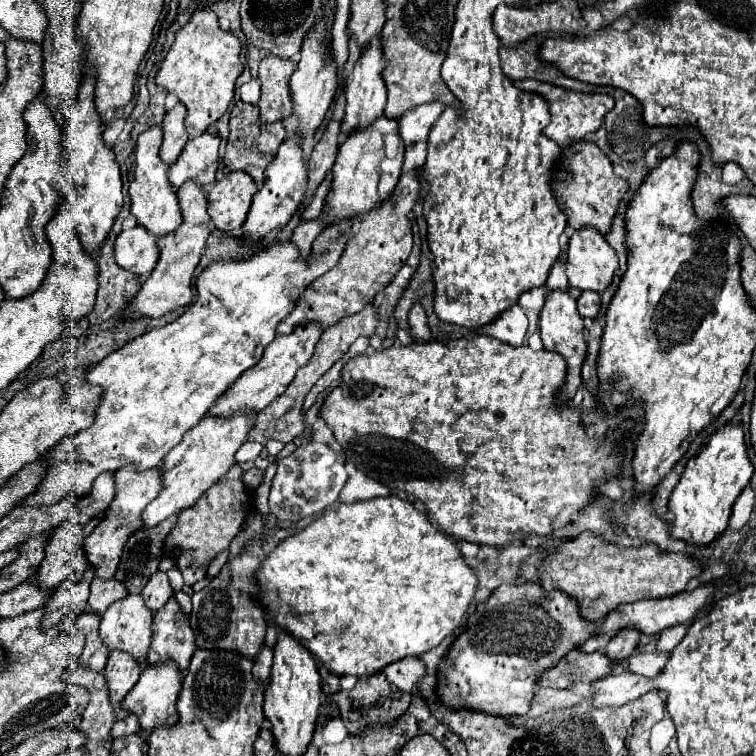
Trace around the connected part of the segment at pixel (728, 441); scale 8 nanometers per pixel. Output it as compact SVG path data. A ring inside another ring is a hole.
M724 425L720 427L700 449L696 457L686 463L686 469L674 487L668 511L672 513L670 537L682 539L694 545L712 543L728 527L732 505L736 503L742 489L750 483L754 467L746 453L742 425Z

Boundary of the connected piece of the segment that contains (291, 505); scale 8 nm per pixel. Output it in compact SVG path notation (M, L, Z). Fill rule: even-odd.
M306 443L304 447L296 447L288 457L276 461L276 475L270 483L270 497L268 497L270 515L276 517L276 521L298 521L298 519L310 517L314 513L320 513L338 501L338 495L340 495L346 479L348 479L348 473L344 471L344 463L336 461L336 453L328 445Z

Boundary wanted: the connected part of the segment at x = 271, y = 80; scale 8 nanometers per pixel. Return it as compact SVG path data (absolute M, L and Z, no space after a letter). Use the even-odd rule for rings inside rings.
M266 55L260 61L260 83L262 83L262 97L258 101L260 119L264 123L282 121L292 115L290 111L290 75L294 73L296 63L290 59Z

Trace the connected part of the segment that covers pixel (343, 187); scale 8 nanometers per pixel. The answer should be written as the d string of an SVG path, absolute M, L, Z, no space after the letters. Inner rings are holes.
M380 117L366 131L352 133L338 149L336 163L332 167L332 185L326 195L324 215L328 225L336 225L342 219L364 215L366 211L382 205L386 197L392 195L398 177L402 175L404 147L398 135L398 121Z

